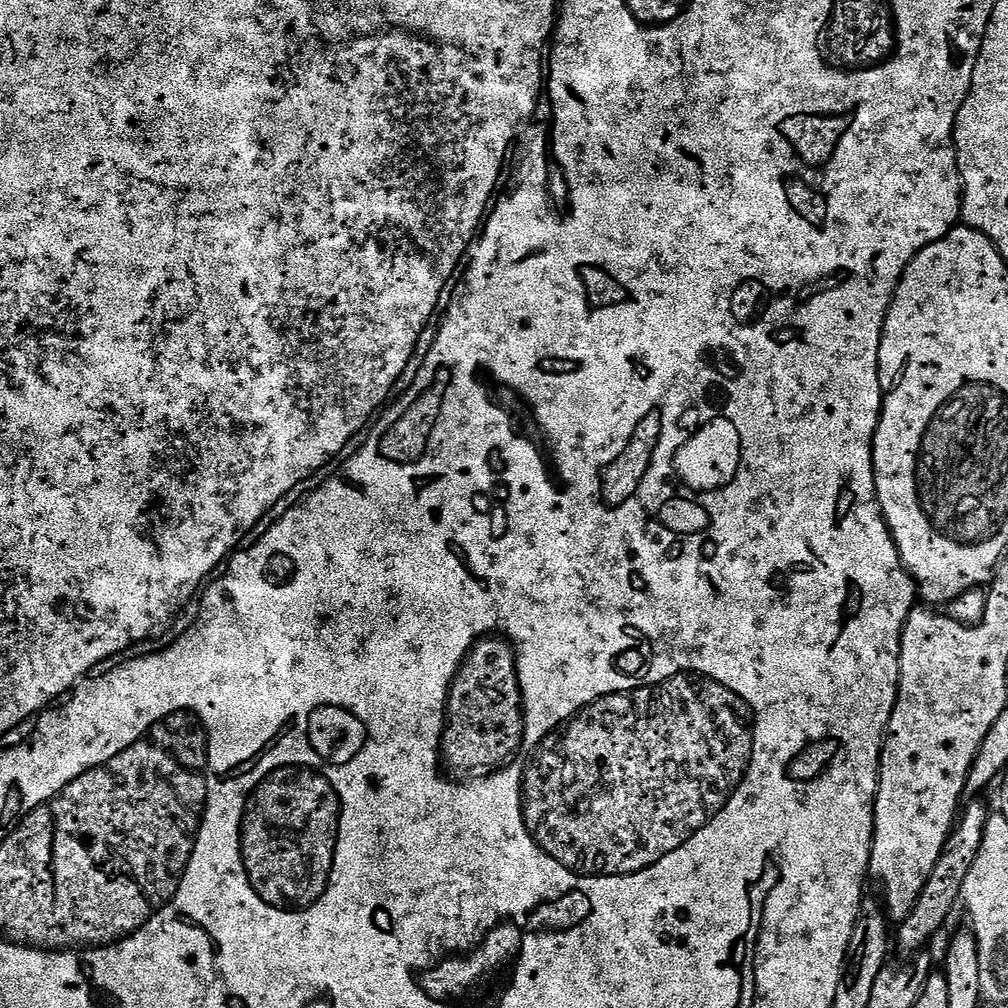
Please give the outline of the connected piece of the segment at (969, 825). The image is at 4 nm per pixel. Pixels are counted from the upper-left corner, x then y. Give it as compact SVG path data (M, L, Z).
M972 798L963 805L962 813L957 819L956 826L948 836L946 846L938 858L930 878L926 878L926 886L922 886L922 894L918 894L918 902L914 902L914 910L904 920L899 921L894 932L894 948L911 958L921 955L924 948L944 928L944 923L952 916L952 911L960 904L962 885L966 882L966 874L974 866L974 858L978 858L978 850L982 846L982 834L986 830L986 822L990 808L983 804L983 799Z

